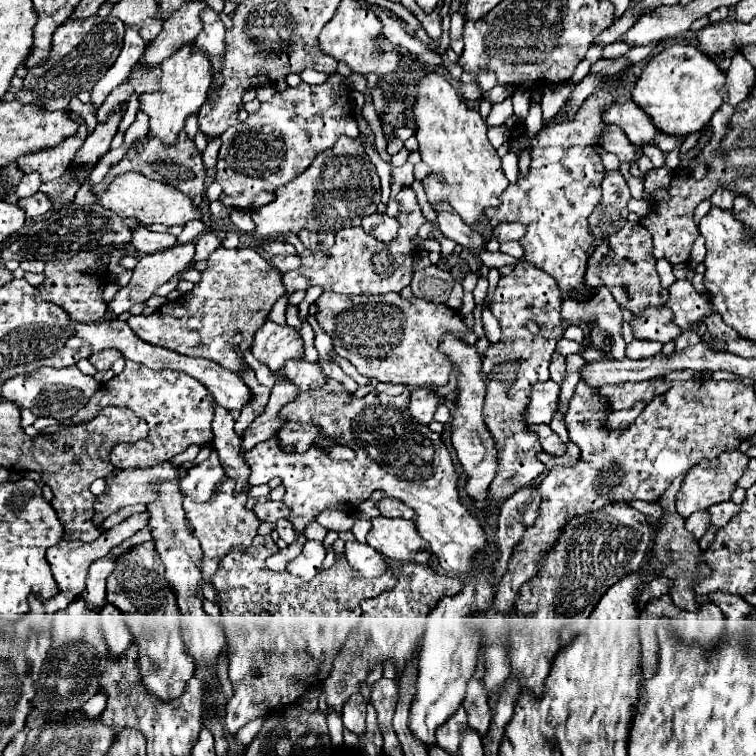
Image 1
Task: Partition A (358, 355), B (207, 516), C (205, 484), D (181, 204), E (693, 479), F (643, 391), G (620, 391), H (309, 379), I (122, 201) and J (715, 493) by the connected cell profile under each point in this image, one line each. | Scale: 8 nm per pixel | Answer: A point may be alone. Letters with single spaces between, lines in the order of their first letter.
A
B
C
D I
E J
F G
H

